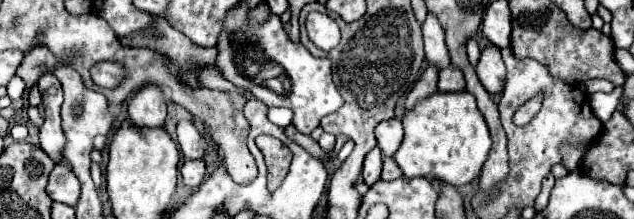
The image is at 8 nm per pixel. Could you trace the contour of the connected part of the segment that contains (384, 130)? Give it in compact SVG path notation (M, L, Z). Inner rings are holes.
M387 119L387 121L381 121L377 127L375 127L375 137L377 137L377 143L381 147L381 151L391 157L395 155L395 151L399 149L401 141L403 141L403 125L399 119Z

